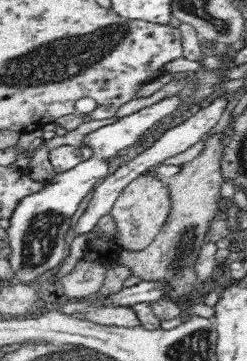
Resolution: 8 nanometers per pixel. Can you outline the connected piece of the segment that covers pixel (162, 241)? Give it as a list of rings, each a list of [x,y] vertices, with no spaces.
[[[223,132],[211,134],[209,140],[205,142],[205,150],[190,162],[181,164],[179,172],[173,174],[174,176],[169,178],[169,180],[165,180],[169,198],[173,205],[153,242],[147,248],[140,250],[140,252],[120,252],[118,256],[118,262],[132,268],[134,276],[139,277],[141,280],[164,280],[164,282],[168,282],[171,286],[174,286],[172,288],[174,291],[170,294],[169,299],[175,302],[180,297],[187,296],[197,280],[195,262],[204,246],[205,230],[207,224],[213,219],[214,211],[217,210],[217,202],[219,202],[221,192],[220,187],[224,183],[221,168],[221,159],[225,148],[224,136],[225,133]]]

